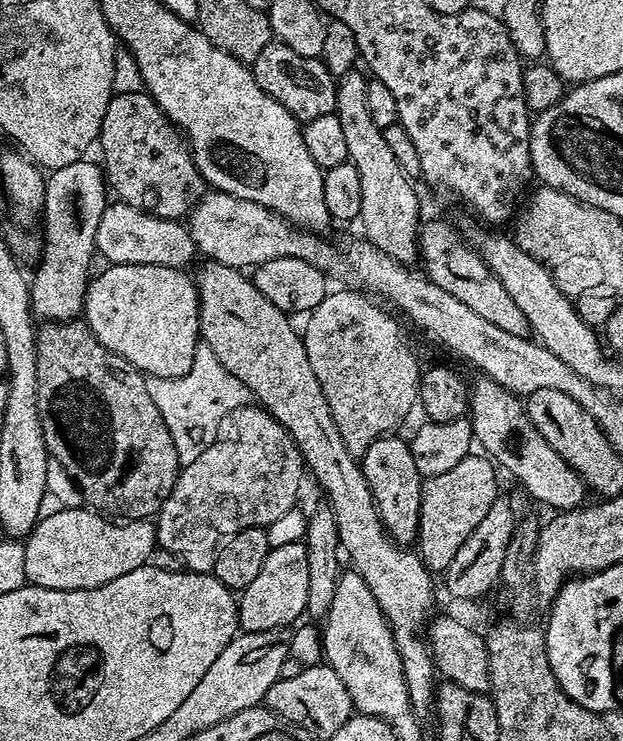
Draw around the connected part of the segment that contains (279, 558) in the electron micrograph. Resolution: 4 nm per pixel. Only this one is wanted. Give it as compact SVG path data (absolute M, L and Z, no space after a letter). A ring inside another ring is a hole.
M298 542L298 543L286 543L285 546L271 547L266 556L266 560L262 562L262 569L258 570L258 575L250 582L250 585L244 589L241 589L239 598L237 599L237 625L239 629L243 632L248 633L258 633L258 632L271 632L277 631L281 628L289 627L288 624L294 622L297 623L302 617L303 614L307 611L306 608L306 597L309 593L309 556L307 545Z

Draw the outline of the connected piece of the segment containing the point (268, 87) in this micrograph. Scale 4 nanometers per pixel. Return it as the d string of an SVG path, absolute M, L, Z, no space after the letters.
M273 42L267 44L256 60L251 61L250 67L258 86L262 86L262 90L270 94L274 102L286 106L294 119L307 122L335 113L338 80L330 74L323 59L302 58L302 54L290 50L290 46Z

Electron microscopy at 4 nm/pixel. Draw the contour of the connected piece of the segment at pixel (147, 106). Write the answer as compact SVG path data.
M141 90L134 93L115 93L115 95L113 95L111 102L106 106L106 114L102 118L102 126L100 127L100 135L98 137L98 149L99 148L101 154L104 155L104 160L102 159L102 167L109 189L111 189L115 195L117 192L117 194L120 195L117 197L119 197L123 203L134 206L138 210L149 212L158 218L183 221L206 195L204 179L200 176L200 171L196 168L196 159L192 156L192 149L189 148L187 139L182 135L180 129L170 122L168 115L153 102L147 91Z

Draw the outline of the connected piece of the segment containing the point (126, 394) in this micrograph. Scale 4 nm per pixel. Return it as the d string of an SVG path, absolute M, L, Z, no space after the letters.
M79 319L67 322L44 322L39 325L36 333L36 366L38 368L38 410L42 418L42 430L44 431L44 441L48 447L49 457L62 466L76 480L76 485L80 487L80 493L84 495L85 505L108 518L123 518L130 520L147 520L155 517L164 505L164 500L171 494L176 485L176 479L180 477L182 467L178 458L178 450L174 450L174 438L170 438L170 430L166 430L166 422L162 422L162 414L158 414L158 406L154 406L154 398L150 398L150 390L146 390L144 373L140 372L133 364L128 364L126 358L106 350L102 342L96 340L95 334L88 329L87 324Z

